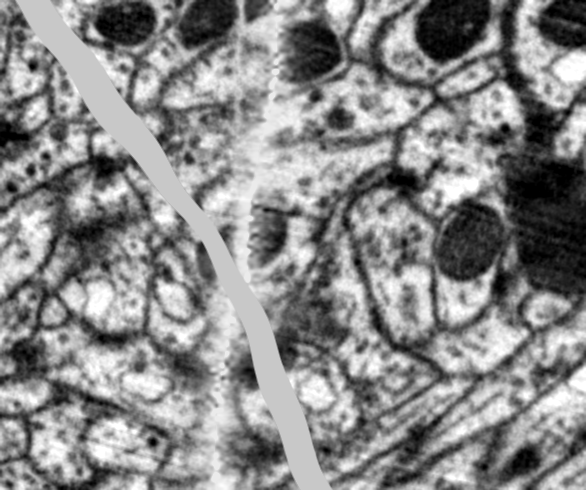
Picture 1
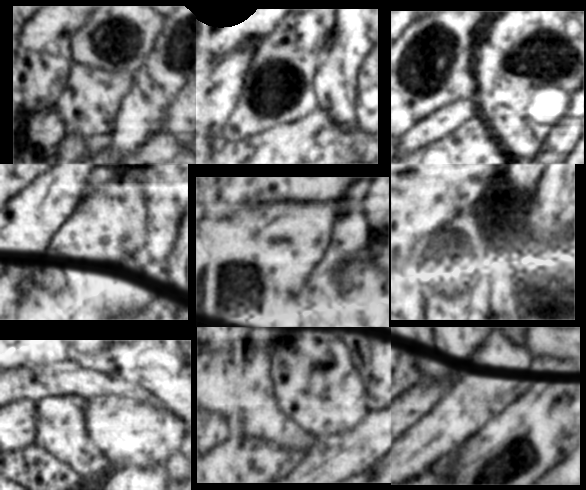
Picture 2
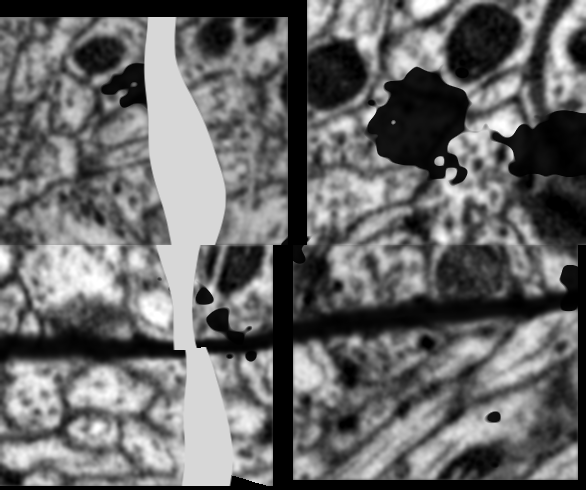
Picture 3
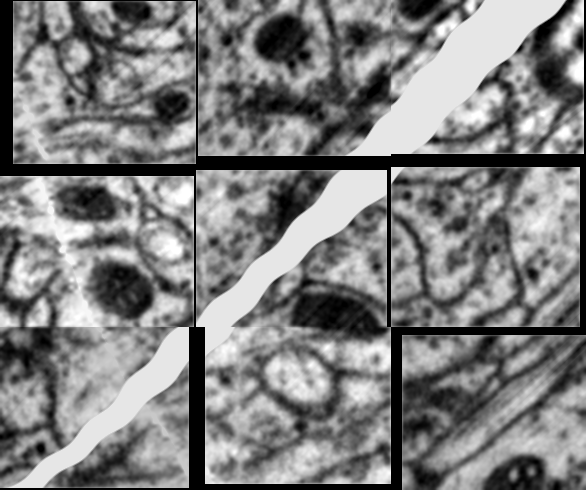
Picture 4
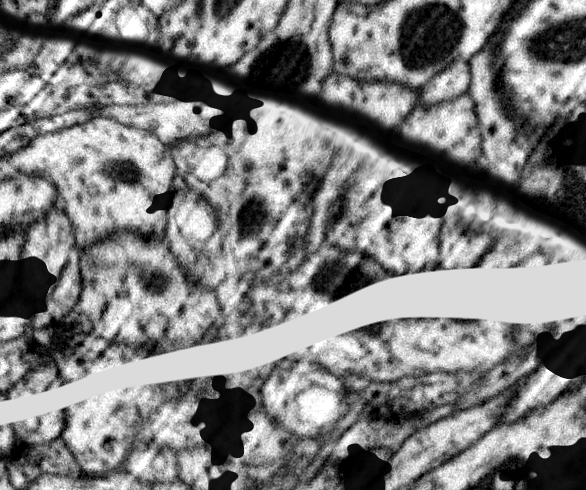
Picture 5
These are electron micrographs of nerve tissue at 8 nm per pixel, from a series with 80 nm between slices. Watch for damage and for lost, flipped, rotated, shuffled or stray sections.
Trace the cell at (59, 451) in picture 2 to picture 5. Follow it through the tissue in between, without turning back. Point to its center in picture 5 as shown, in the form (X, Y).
(103, 402)

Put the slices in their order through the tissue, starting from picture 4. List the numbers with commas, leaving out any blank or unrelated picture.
4, 5, 3, 1, 2

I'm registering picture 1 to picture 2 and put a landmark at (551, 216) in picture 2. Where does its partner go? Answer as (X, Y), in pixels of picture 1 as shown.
(583, 200)

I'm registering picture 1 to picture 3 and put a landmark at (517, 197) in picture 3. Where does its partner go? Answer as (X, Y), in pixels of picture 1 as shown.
(513, 162)

